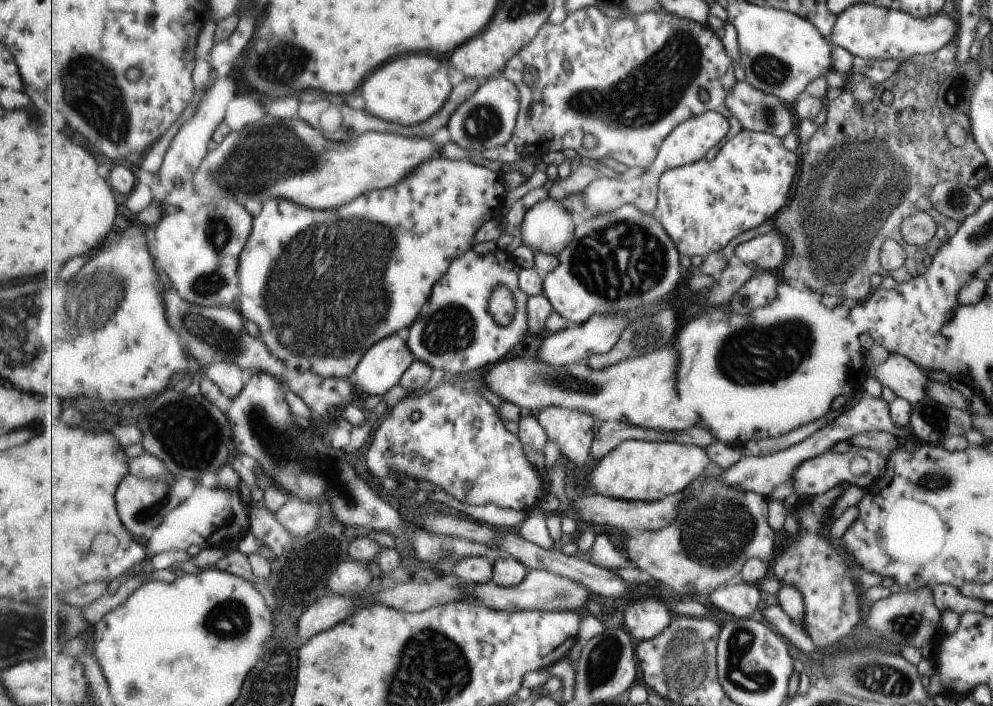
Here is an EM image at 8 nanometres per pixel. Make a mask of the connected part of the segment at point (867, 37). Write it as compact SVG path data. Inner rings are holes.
M862 3L849 6L837 15L831 41L855 57L870 60L906 60L914 55L924 56L938 52L944 45L952 43L957 26L955 15L938 13L923 19L915 19L898 9L887 9L878 3Z

